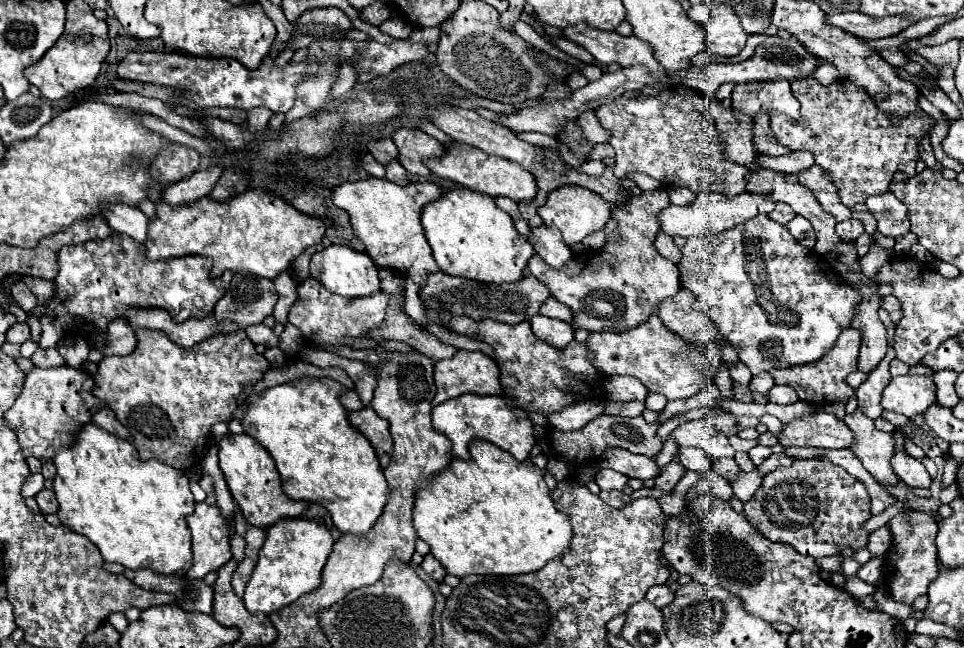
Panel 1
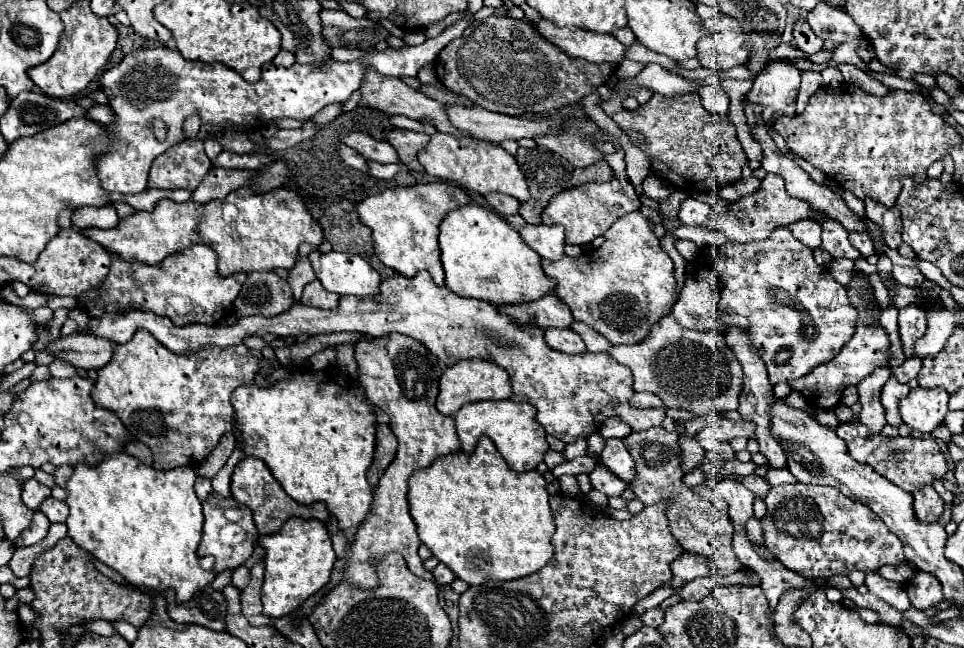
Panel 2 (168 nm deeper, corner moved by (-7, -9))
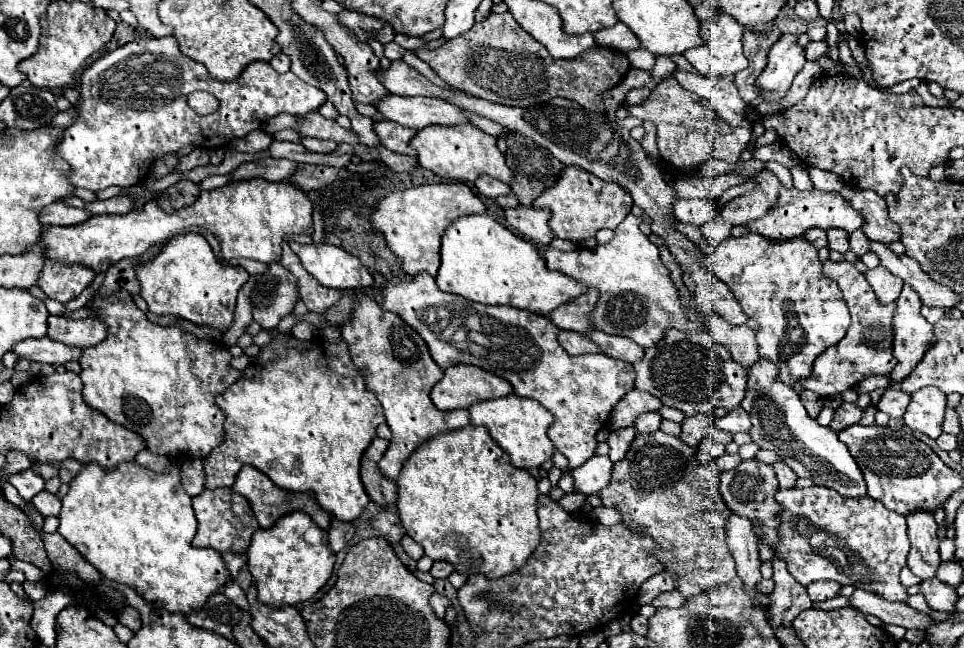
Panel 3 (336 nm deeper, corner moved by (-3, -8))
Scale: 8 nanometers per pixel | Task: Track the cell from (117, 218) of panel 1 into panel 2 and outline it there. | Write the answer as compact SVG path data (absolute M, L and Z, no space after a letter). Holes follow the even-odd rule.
M84 206L76 212L72 212L72 224L80 230L88 230L88 228L100 228L100 230L108 230L118 226L120 218L114 210L114 206L102 206L102 208L90 208Z

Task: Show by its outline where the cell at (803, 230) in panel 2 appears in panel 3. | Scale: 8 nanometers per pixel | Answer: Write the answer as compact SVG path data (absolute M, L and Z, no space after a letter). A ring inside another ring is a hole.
M808 229L808 233L804 235L804 239L810 241L816 249L822 249L822 247L828 245L828 237L826 237L826 233L822 229Z

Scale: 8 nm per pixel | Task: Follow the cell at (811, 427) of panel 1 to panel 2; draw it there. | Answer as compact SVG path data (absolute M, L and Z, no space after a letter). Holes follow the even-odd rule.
M858 420L838 424L836 434L846 442L848 454L854 460L860 460L860 462L872 466L874 472L888 478L890 482L894 482L896 486L900 486L906 492L912 492L922 484L932 484L934 478L942 478L948 470L946 458L940 452L940 446L936 444L936 440L932 440L932 438L916 438L916 436L884 438L882 434L872 436L868 432L868 428L864 424L860 424Z

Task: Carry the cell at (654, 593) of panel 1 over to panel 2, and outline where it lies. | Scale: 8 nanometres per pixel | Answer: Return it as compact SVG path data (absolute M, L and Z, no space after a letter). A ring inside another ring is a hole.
M650 608L650 610L646 610L646 612L642 614L642 622L644 622L646 626L658 628L658 626L662 624L662 620L664 620L664 610L662 610L662 608Z

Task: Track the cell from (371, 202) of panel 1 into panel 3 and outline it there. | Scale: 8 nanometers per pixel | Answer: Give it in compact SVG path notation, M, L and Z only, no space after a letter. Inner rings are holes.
M432 183L390 193L376 205L370 219L372 225L384 233L390 251L402 259L402 269L408 275L426 271L436 277L440 267L440 237L448 225L462 215L484 211L486 207L482 199L476 197L466 183Z

